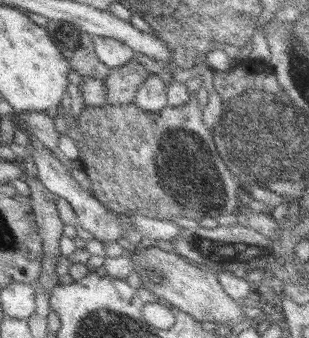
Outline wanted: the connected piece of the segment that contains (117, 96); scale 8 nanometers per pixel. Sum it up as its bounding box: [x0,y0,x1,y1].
[103,58,152,105]

